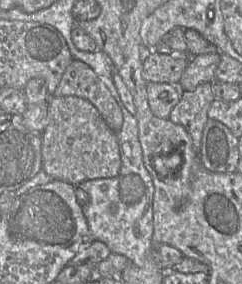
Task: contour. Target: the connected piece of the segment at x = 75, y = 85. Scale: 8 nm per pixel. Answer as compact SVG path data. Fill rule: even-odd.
M72 60L64 71L53 96L76 96L86 99L95 106L113 132L117 133L122 127L121 109L108 88L84 62Z

